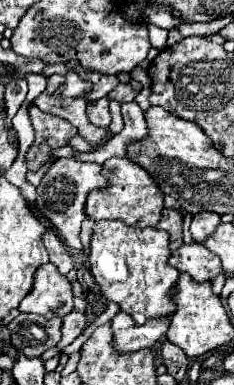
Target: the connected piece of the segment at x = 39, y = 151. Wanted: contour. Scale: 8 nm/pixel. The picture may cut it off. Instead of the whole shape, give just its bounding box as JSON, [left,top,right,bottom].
[25,105,77,171]

